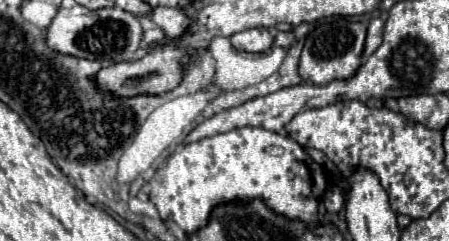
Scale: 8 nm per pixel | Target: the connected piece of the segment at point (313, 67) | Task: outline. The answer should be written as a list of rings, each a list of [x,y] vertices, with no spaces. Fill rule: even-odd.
[[[328,17],[314,23],[314,29],[308,33],[302,55],[300,55],[300,77],[316,85],[326,85],[334,79],[348,79],[360,67],[360,55],[364,49],[366,25],[360,21],[348,21],[344,17]]]

